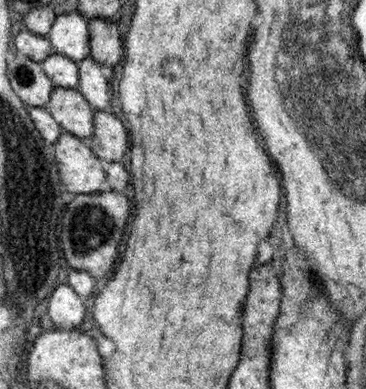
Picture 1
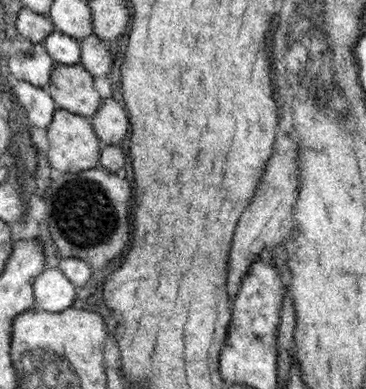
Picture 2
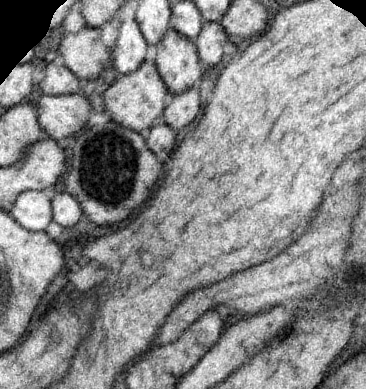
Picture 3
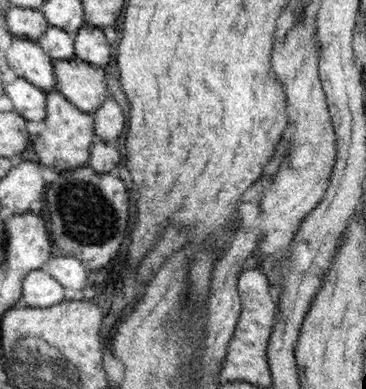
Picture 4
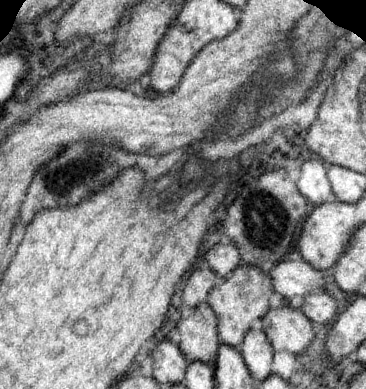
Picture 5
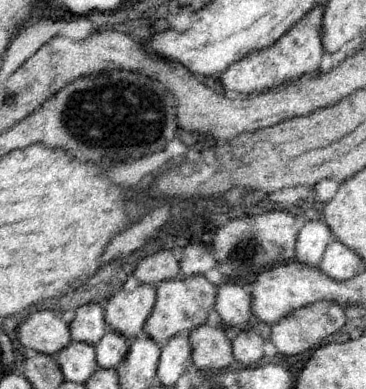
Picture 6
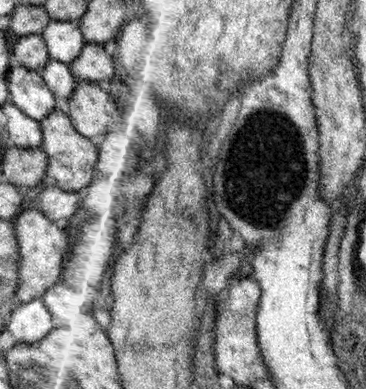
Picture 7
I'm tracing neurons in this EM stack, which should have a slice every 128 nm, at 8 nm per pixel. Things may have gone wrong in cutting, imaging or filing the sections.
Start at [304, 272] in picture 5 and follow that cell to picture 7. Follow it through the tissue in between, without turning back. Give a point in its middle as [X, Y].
[57, 204]

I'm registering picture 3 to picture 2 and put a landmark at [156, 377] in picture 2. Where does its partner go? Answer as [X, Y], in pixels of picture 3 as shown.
[70, 341]

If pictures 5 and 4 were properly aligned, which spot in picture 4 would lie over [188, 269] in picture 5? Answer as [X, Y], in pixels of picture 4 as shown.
[127, 133]

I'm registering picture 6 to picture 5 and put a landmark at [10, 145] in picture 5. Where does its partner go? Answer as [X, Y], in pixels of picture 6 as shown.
[65, 55]

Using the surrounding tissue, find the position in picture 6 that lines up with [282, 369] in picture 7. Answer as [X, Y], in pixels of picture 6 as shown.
[290, 15]

